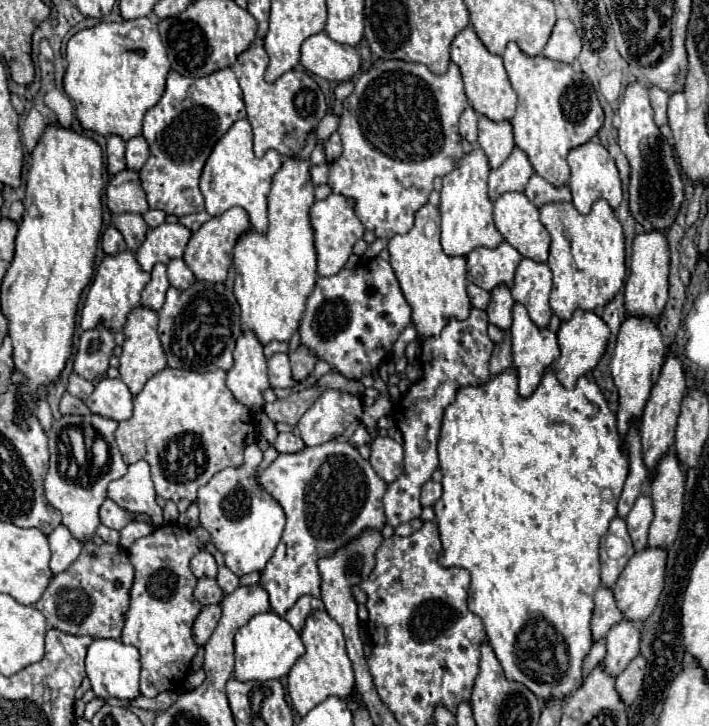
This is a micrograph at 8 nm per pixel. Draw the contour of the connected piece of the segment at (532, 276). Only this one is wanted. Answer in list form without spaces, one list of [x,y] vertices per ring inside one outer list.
[[[523,259],[515,273],[515,285],[511,289],[513,299],[529,311],[531,321],[545,329],[553,315],[549,307],[551,293],[551,269],[547,263],[537,263],[531,259]]]

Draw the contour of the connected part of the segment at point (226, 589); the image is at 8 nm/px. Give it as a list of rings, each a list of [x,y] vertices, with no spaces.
[[[223,565],[223,567],[219,567],[217,583],[219,583],[219,587],[223,589],[223,593],[229,595],[229,593],[233,593],[233,591],[239,587],[239,577]]]

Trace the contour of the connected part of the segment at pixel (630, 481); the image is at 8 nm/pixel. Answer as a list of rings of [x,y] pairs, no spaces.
[[[633,429],[633,433],[629,433],[627,449],[629,449],[629,477],[627,477],[625,487],[623,487],[623,493],[619,497],[619,509],[617,509],[617,515],[619,517],[627,517],[627,513],[631,511],[631,507],[635,503],[635,499],[641,493],[641,487],[643,487],[645,479],[649,477],[649,469],[643,463],[639,429]]]

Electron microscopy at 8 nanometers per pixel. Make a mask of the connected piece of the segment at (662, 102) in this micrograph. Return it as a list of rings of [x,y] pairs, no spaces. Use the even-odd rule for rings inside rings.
[[[651,87],[651,107],[655,111],[657,127],[667,125],[667,103],[669,103],[669,95],[659,87]]]

